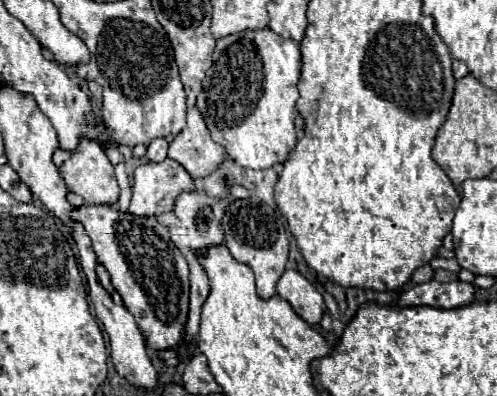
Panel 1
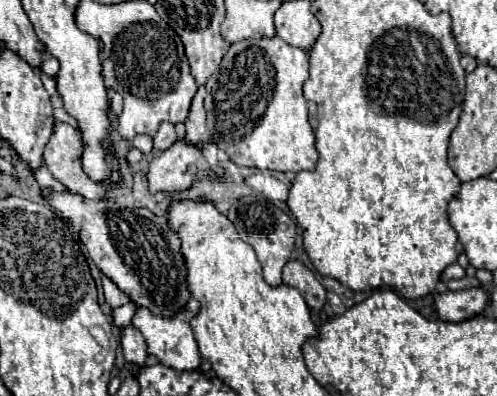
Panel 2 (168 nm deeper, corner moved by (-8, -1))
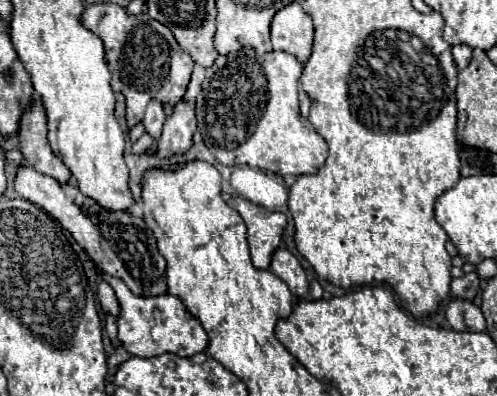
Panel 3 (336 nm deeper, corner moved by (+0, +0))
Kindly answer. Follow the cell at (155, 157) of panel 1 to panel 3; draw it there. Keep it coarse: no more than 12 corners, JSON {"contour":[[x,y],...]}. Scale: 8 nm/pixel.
{"contour":[[150,100],[144,116],[146,132],[160,138],[164,110],[158,100]]}

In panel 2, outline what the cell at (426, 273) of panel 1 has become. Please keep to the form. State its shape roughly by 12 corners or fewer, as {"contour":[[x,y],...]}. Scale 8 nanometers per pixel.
{"contour":[[455,262],[448,266],[440,279],[446,282],[466,275],[465,269]]}

